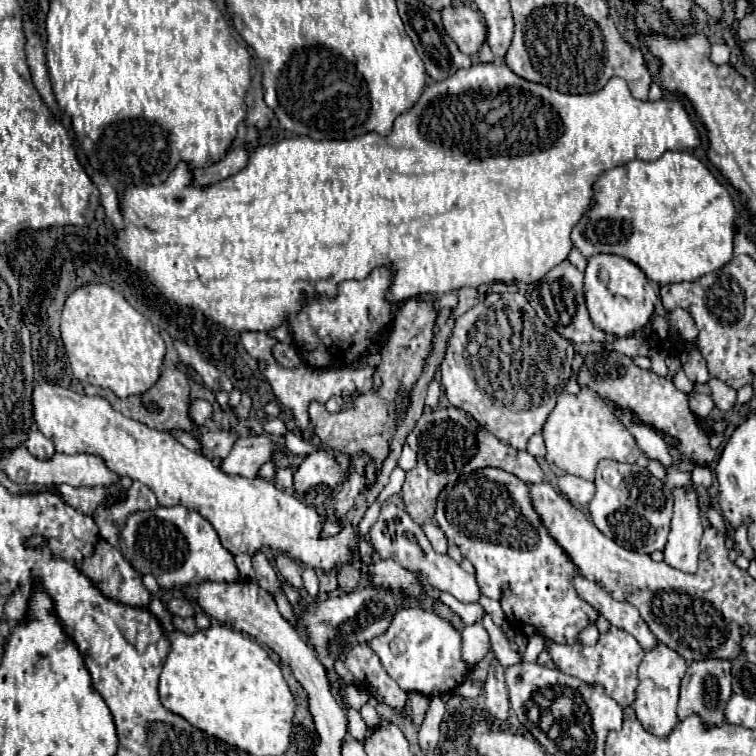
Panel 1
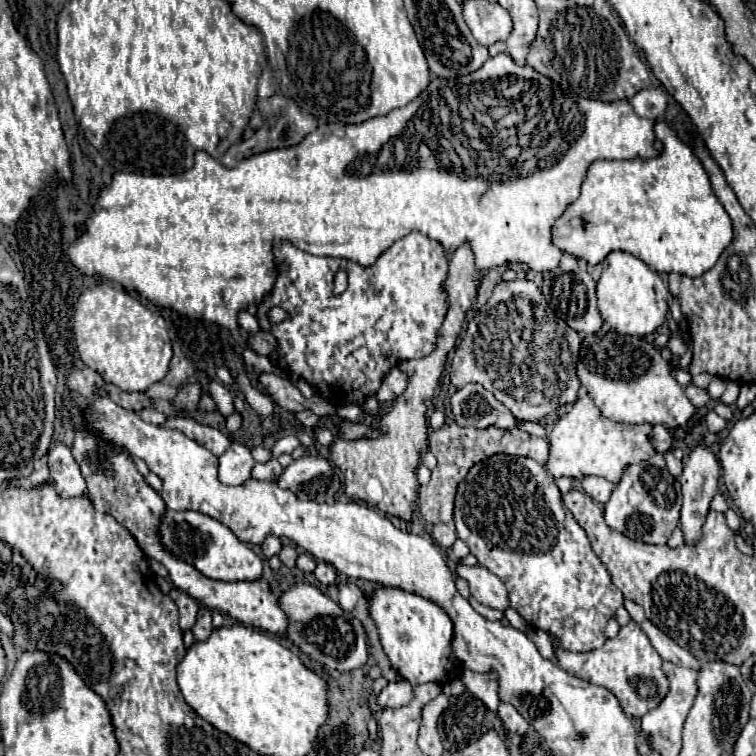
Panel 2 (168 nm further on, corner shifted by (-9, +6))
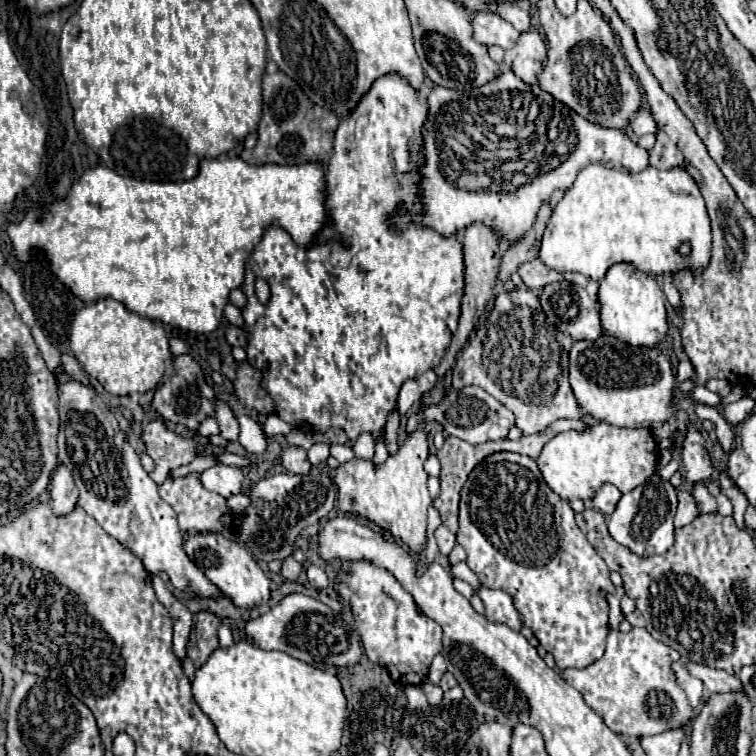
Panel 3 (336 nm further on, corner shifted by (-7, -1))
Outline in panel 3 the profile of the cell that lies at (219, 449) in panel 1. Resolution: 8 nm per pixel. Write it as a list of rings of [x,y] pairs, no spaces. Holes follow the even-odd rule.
[[[158,419],[142,427],[142,441],[146,445],[146,453],[156,463],[156,469],[150,473],[150,477],[158,485],[164,483],[170,469],[188,465],[200,451],[192,439],[168,431]]]

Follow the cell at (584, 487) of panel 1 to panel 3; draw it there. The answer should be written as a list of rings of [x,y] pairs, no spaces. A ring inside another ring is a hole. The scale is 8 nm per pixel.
[[[604,485],[604,487],[596,493],[596,497],[592,499],[592,503],[594,503],[594,507],[600,509],[604,515],[610,515],[610,513],[616,509],[616,503],[618,503],[620,495],[622,495],[622,493],[620,493],[614,485]]]

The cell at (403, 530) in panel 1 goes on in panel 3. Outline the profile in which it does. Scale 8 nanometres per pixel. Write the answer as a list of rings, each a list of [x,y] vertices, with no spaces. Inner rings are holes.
[[[482,587],[478,591],[478,595],[484,601],[484,607],[486,607],[486,613],[484,615],[486,615],[488,621],[504,623],[504,625],[508,625],[514,631],[520,631],[524,627],[522,617],[516,611],[516,607],[512,605],[512,597],[506,591]]]

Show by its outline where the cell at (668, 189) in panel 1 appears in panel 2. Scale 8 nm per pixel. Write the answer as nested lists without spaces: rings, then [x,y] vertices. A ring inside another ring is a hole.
[[[666,122],[658,126],[656,138],[664,142],[664,152],[656,158],[636,158],[622,162],[596,160],[590,164],[578,200],[568,206],[568,210],[556,220],[552,230],[552,242],[562,252],[582,258],[594,266],[602,262],[610,252],[622,250],[634,254],[656,272],[674,272],[690,278],[702,276],[718,262],[722,250],[726,250],[726,246],[730,246],[732,242],[730,216],[718,202],[710,186],[708,172],[704,170],[694,150],[678,140],[678,136],[670,130]]]

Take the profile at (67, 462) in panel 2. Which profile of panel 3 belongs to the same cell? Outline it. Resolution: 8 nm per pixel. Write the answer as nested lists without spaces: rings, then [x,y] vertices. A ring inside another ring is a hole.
[[[58,465],[58,467],[56,467],[48,489],[50,489],[50,499],[52,499],[52,511],[54,511],[58,517],[68,515],[68,513],[76,507],[78,489],[76,489],[76,485],[74,485],[72,473],[70,473],[64,465]]]

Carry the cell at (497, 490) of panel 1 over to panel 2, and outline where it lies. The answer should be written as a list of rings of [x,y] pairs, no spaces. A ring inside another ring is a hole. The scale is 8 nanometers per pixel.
[[[496,454],[496,456],[490,456],[486,458],[484,462],[478,464],[478,468],[474,468],[468,476],[468,480],[478,480],[478,488],[476,484],[472,486],[470,482],[466,484],[460,484],[458,486],[458,494],[456,494],[456,504],[454,504],[454,522],[456,522],[456,534],[458,538],[462,538],[468,546],[470,546],[470,552],[478,558],[478,564],[488,568],[492,574],[496,574],[506,590],[508,590],[508,598],[510,598],[510,608],[514,608],[526,622],[530,628],[536,628],[536,630],[544,630],[556,638],[562,640],[562,646],[566,650],[572,650],[572,652],[588,652],[588,650],[596,650],[600,648],[604,642],[606,642],[606,636],[604,636],[604,628],[608,624],[608,620],[614,616],[614,612],[622,606],[622,594],[620,590],[612,584],[610,580],[610,574],[606,570],[606,566],[600,562],[600,558],[592,552],[590,548],[590,542],[586,538],[586,532],[578,526],[578,522],[572,518],[572,514],[562,506],[560,502],[560,490],[556,488],[554,484],[554,478],[550,478],[550,474],[536,462],[536,460],[530,460],[530,458],[518,458],[518,456],[510,456],[510,454]]]

